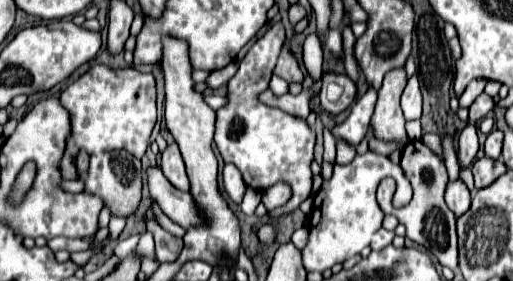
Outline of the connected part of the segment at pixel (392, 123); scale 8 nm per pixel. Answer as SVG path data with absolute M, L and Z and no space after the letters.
M392 69L386 73L382 87L378 89L376 111L372 115L374 135L384 141L402 141L406 143L404 115L400 109L400 95L406 87L406 69Z

